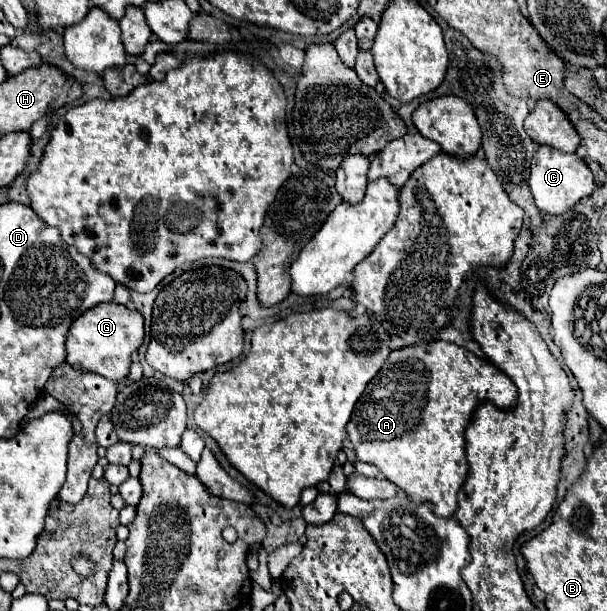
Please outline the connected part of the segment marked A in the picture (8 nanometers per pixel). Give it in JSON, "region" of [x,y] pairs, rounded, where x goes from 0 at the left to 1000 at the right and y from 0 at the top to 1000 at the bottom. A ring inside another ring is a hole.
{"region":[[[717,558],[707,565],[680,565],[647,574],[638,584],[628,607],[611,620],[608,633],[591,650],[572,696],[572,709],[595,755],[618,761],[644,791],[661,797],[680,823],[710,823],[720,846],[740,849],[753,833],[753,804],[769,781],[766,702],[779,686],[783,666],[792,660],[812,660],[822,669],[848,666],[848,627],[812,594],[783,584],[776,574],[750,561]]]}

